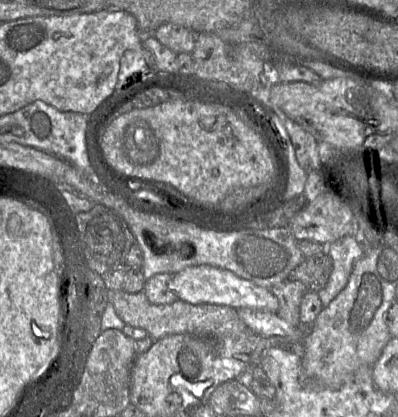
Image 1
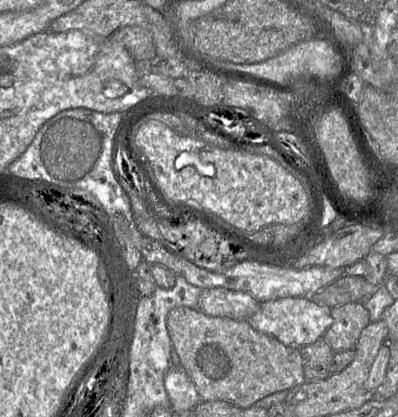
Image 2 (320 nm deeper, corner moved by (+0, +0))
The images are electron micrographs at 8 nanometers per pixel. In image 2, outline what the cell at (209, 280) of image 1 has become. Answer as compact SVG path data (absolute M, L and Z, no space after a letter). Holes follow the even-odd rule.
M278 298L260 304L259 310L248 322L256 330L276 338L285 346L301 348L322 338L331 326L331 308L319 305L308 298Z

